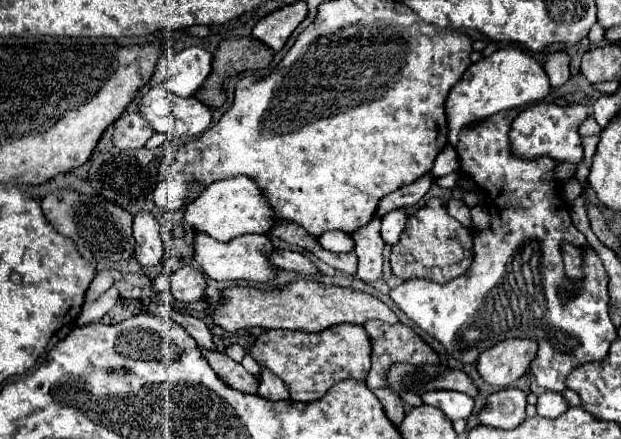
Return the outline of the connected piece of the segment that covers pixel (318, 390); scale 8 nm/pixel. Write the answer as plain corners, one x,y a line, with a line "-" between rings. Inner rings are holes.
353,323
333,325
321,333
269,329
263,331
257,343
251,347
251,357
263,367
267,365
267,369
287,383
293,401
311,403
321,399
331,385
343,379
365,381
371,369
371,339
363,325

